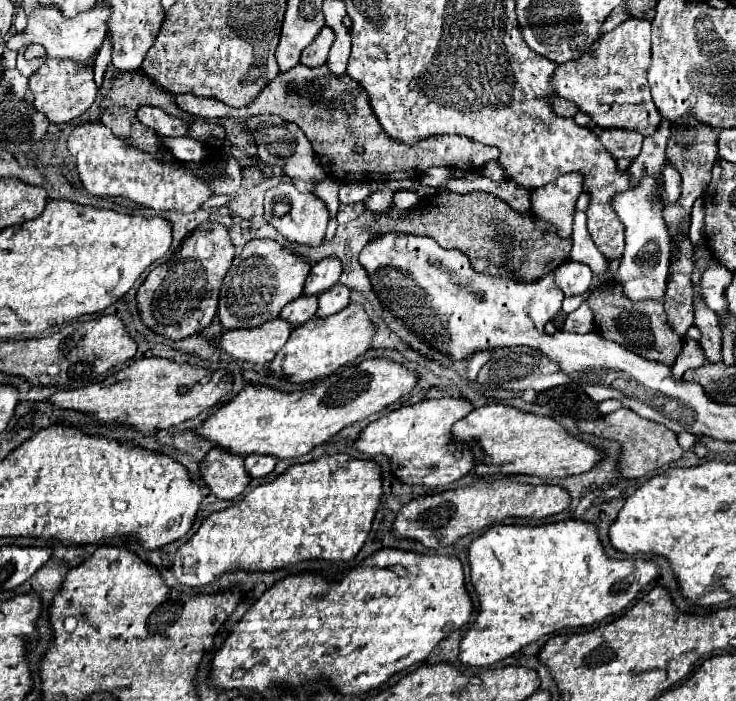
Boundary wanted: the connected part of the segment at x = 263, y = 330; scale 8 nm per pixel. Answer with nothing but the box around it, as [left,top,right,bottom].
[220,318,294,364]

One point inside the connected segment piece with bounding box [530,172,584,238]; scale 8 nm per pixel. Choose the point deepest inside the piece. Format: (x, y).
(554, 202)

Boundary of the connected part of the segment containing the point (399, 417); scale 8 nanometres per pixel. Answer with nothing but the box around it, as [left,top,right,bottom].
[354,396,476,488]

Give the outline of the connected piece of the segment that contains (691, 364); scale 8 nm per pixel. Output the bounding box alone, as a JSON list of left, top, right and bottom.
[674,338,704,380]

